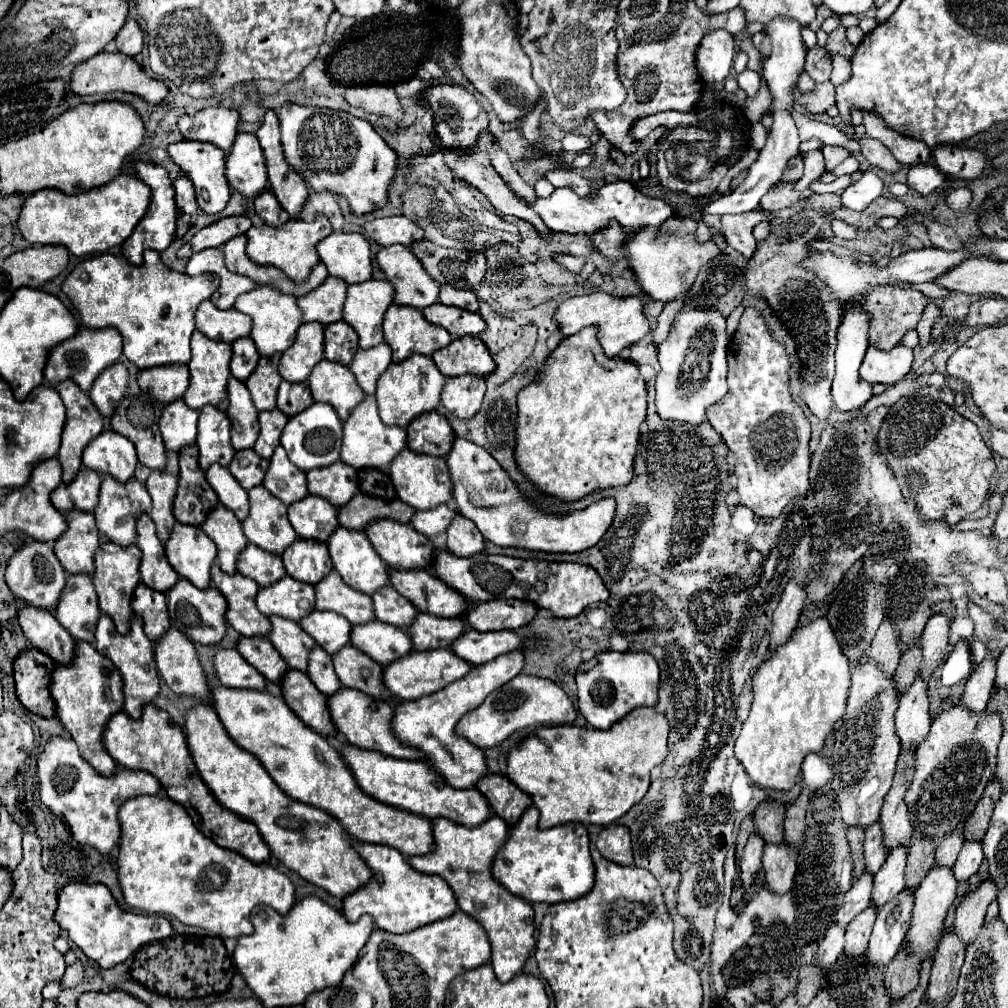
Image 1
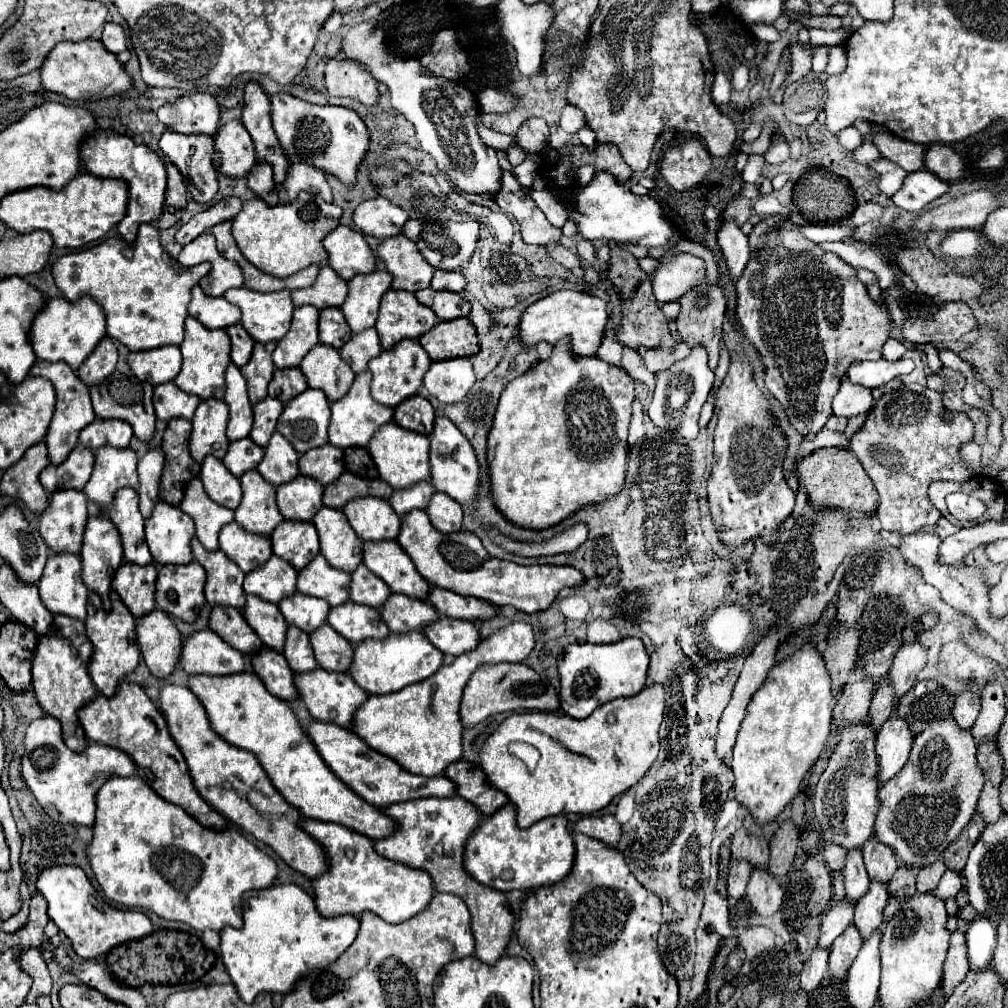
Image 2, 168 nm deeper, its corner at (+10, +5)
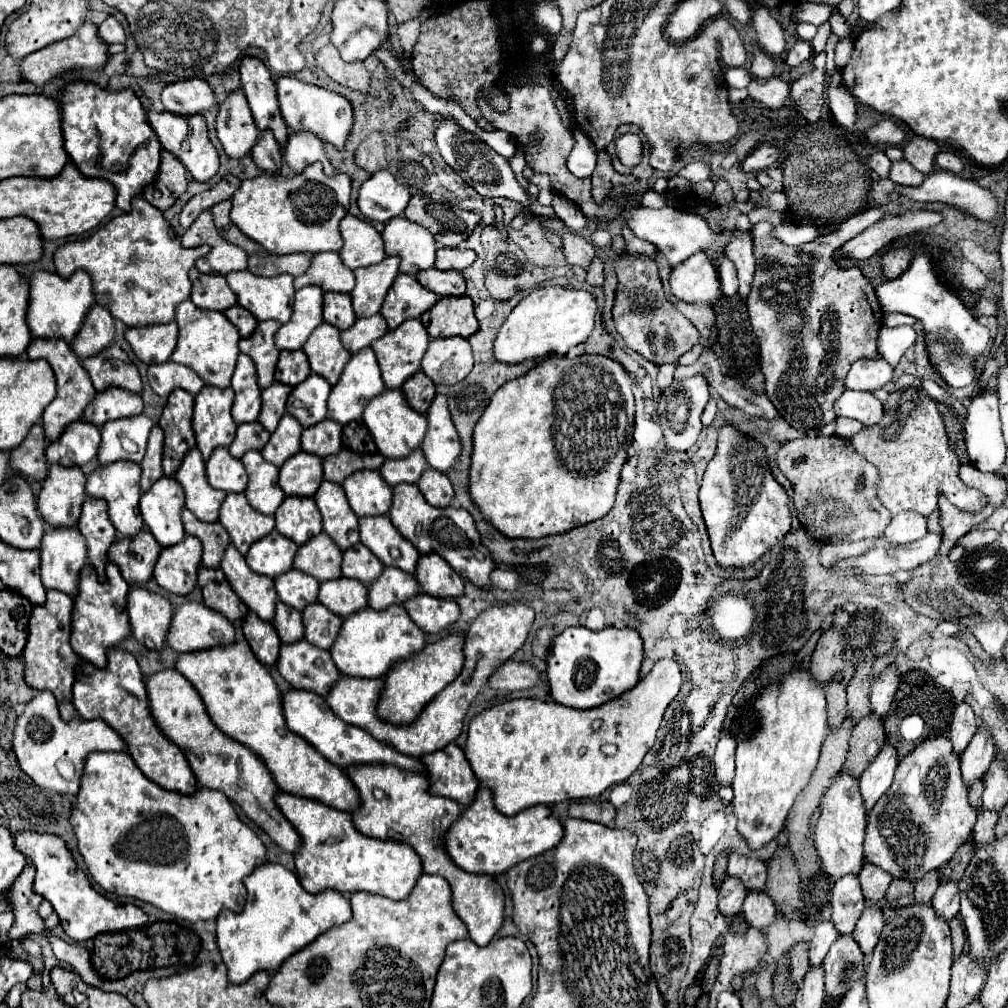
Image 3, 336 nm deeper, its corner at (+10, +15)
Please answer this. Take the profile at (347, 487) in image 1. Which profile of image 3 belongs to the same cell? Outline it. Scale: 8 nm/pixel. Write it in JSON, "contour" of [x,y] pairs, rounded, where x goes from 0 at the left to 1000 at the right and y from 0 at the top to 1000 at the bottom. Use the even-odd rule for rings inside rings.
{"contour":[[[319,418],[319,422],[302,426],[300,430],[300,447],[315,451],[315,453],[325,453],[333,451],[339,445],[339,424],[333,418]]]}

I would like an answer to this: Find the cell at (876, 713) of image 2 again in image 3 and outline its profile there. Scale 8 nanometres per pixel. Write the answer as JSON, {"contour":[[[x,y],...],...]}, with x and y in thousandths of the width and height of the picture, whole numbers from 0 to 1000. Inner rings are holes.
{"contour":[[[861,707],[855,715],[851,715],[843,733],[843,745],[837,763],[843,763],[847,771],[855,769],[855,765],[861,761],[861,757],[869,751],[875,737],[879,735],[877,713],[867,709],[869,707]]]}

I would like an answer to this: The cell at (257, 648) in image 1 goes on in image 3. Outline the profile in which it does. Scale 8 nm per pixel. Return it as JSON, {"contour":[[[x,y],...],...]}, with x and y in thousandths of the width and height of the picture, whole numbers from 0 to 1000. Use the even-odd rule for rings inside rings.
{"contour":[[[198,561],[196,578],[200,582],[204,602],[214,604],[218,610],[228,614],[230,618],[242,616],[242,612],[246,610],[244,608],[246,604],[244,604],[244,600],[240,600],[240,596],[236,596],[236,590],[230,588],[228,578],[224,576],[224,572],[218,564],[200,564],[200,561]]]}

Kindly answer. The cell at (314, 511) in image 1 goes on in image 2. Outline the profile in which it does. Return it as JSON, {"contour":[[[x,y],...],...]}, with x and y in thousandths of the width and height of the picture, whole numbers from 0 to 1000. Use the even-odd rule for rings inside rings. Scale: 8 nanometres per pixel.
{"contour":[[[296,471],[294,475],[276,483],[276,505],[282,515],[308,517],[319,503],[319,487],[321,483],[313,475]]]}

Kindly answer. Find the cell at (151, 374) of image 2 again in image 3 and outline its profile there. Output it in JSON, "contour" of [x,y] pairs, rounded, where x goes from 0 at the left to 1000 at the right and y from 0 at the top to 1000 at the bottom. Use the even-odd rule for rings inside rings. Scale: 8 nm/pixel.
{"contour":[[[155,322],[153,326],[125,326],[125,338],[135,354],[145,362],[157,362],[169,358],[175,338],[175,322]]]}

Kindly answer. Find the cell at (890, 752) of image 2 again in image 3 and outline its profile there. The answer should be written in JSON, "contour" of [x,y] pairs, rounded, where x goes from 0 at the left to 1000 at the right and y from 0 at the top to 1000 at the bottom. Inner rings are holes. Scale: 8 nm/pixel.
{"contour":[[[879,735],[871,745],[871,749],[867,751],[867,755],[853,771],[853,787],[857,791],[861,805],[867,801],[873,789],[883,781],[889,759],[891,759],[891,745],[883,735]]]}

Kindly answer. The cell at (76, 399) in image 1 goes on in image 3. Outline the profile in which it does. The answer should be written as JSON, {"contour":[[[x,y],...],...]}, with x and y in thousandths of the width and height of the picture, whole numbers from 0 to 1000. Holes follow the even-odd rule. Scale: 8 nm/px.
{"contour":[[[32,336],[32,340],[28,342],[26,352],[28,352],[28,356],[46,356],[50,360],[50,364],[54,366],[56,380],[58,380],[58,390],[56,390],[56,396],[46,404],[46,408],[42,412],[42,420],[44,420],[46,436],[56,438],[63,430],[65,422],[81,416],[83,406],[95,394],[95,388],[91,384],[91,378],[89,378],[85,366],[79,362],[75,350],[69,346],[69,342],[65,342],[65,338],[38,338],[38,336]]]}

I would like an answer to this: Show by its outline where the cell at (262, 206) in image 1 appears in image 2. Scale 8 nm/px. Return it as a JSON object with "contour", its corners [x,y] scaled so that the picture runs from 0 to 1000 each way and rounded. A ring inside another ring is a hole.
{"contour":[[[254,162],[246,172],[246,186],[266,203],[276,201],[276,184],[270,178],[268,162]]]}

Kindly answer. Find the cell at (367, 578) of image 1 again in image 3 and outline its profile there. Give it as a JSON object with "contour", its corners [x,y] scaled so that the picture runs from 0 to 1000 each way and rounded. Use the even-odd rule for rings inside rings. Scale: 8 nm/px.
{"contour":[[[321,477],[312,491],[312,497],[319,509],[319,519],[323,531],[339,545],[351,543],[355,533],[355,513],[347,505],[341,485],[337,481]]]}

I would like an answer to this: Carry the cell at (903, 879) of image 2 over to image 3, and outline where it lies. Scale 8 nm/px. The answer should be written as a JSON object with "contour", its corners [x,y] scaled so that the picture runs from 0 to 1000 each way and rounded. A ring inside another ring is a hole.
{"contour":[[[887,872],[879,884],[879,896],[885,898],[885,900],[893,900],[893,898],[901,898],[907,894],[905,890],[905,874],[899,874],[899,872]]]}

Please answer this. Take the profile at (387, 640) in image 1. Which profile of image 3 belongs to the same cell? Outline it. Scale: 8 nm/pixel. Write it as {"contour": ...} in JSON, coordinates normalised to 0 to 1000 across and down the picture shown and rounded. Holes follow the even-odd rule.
{"contour":[[[343,572],[335,576],[321,576],[317,580],[315,596],[331,610],[343,614],[345,610],[365,602],[365,584],[353,576],[343,576]]]}

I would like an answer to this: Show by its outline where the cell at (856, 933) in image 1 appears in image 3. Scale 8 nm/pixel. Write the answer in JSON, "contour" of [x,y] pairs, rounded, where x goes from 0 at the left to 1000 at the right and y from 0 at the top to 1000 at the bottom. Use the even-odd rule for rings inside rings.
{"contour":[[[833,928],[817,951],[819,985],[823,989],[837,989],[839,981],[857,965],[857,949],[853,938],[845,928]]]}

